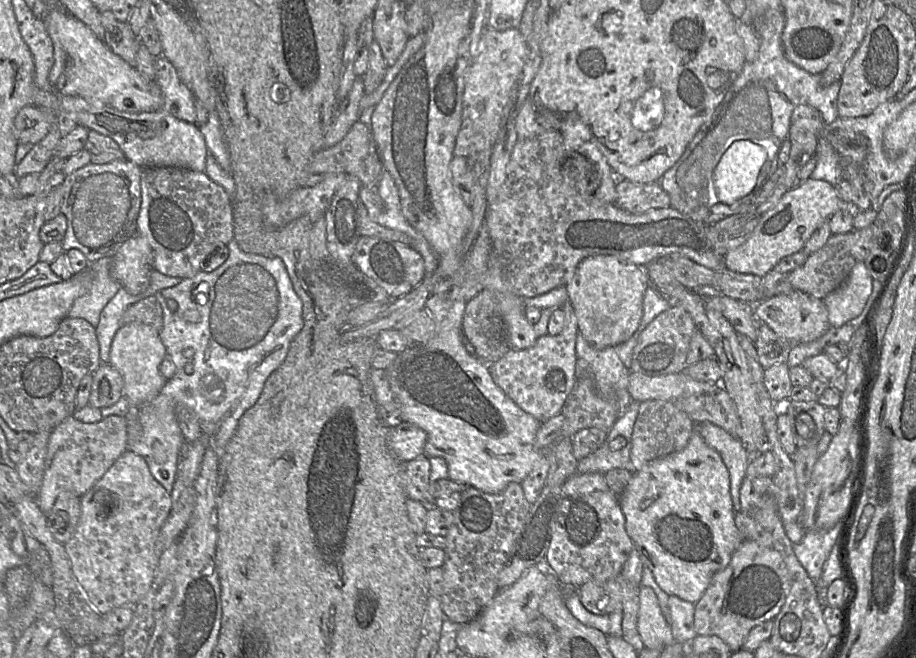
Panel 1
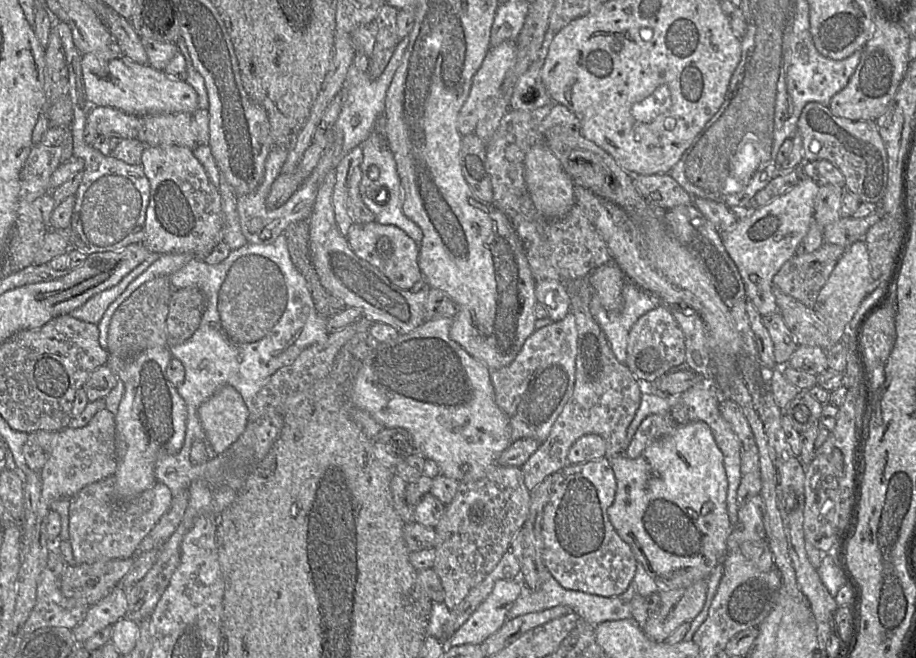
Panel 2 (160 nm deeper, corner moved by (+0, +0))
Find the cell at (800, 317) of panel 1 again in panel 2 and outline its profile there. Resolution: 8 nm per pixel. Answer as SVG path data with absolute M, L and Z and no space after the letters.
M802 177L794 187L772 202L744 213L732 229L721 234L724 247L743 279L746 296L762 316L778 311L776 298L772 292L772 280L782 265L796 254L796 248L807 234L813 219L818 190L819 184L815 180Z

